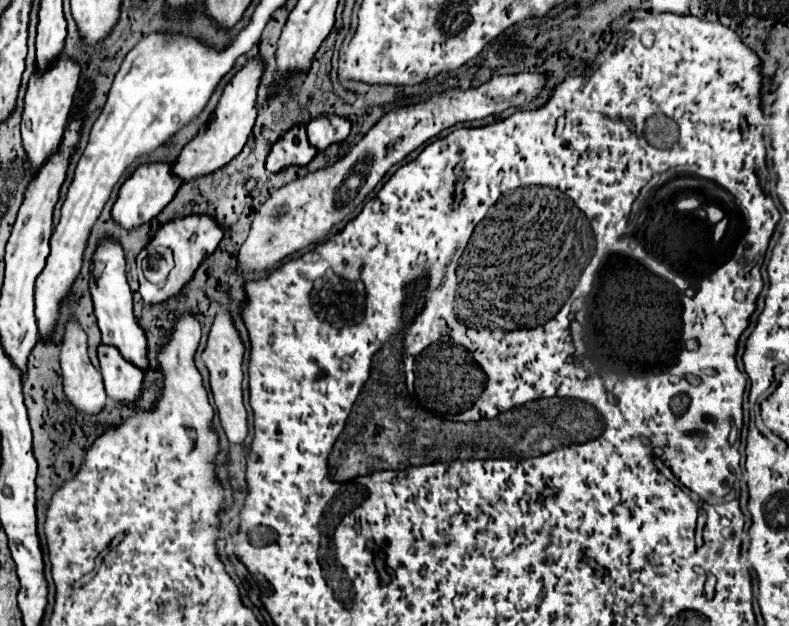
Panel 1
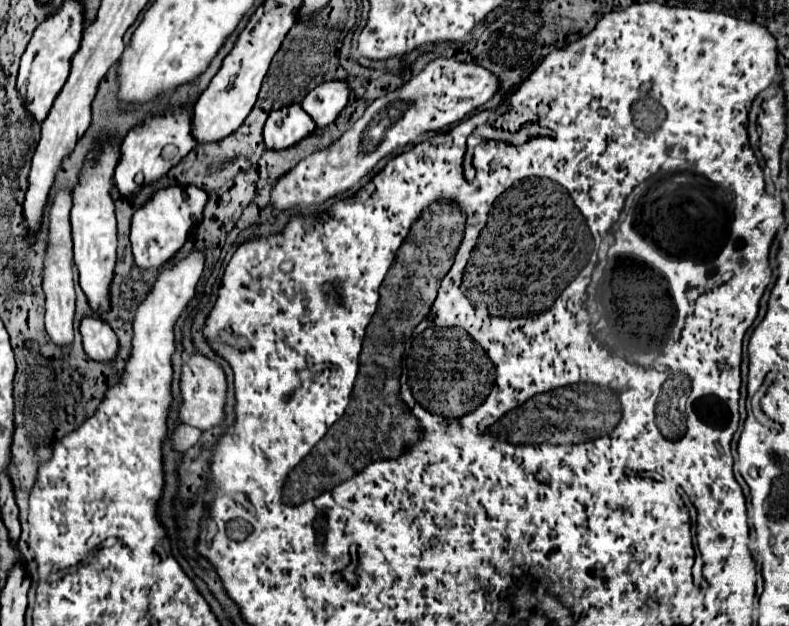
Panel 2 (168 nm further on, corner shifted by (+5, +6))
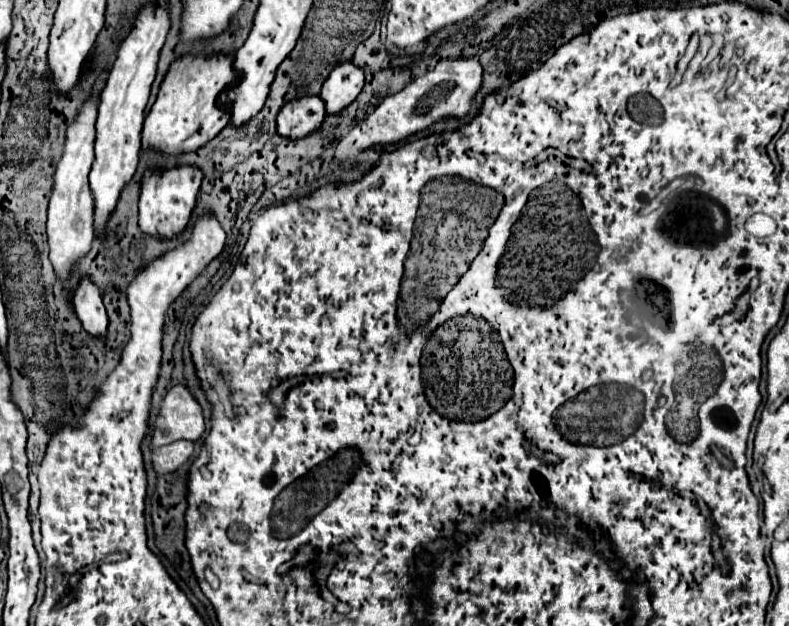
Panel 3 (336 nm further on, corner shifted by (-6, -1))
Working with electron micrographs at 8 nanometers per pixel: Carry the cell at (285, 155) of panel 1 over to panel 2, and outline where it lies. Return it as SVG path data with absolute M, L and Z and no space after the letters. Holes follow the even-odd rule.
M287 105L271 111L265 123L265 145L269 149L287 149L309 137L315 131L315 121L301 109L301 105Z

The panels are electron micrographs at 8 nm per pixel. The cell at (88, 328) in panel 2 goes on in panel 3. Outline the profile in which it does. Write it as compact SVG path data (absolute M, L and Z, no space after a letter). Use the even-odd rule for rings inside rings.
M82 280L78 290L74 292L72 302L78 314L78 320L82 322L82 328L94 338L106 338L108 314L102 304L100 290L90 280Z

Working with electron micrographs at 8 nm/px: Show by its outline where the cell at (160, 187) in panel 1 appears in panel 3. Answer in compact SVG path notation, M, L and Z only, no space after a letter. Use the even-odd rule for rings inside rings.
M184 56L176 60L160 86L158 100L144 120L142 148L160 152L164 156L198 152L206 142L214 140L220 130L230 122L230 114L226 114L226 110L220 110L216 100L218 94L226 86L230 86L230 82L238 80L238 76L240 74L236 74L230 56Z

